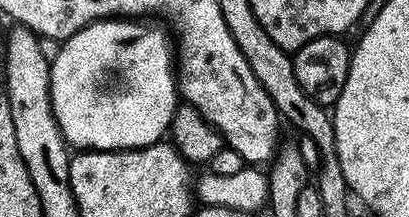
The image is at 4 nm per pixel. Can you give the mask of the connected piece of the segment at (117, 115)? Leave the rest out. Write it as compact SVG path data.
M111 18L109 20L97 20L95 24L89 24L87 28L81 28L76 34L72 34L62 45L59 47L56 58L52 61L50 66L50 97L52 98L52 110L54 111L54 117L56 122L60 126L62 131L62 137L65 138L67 145L73 146L78 150L93 150L96 152L119 152L121 148L146 148L149 144L157 144L167 135L170 127L170 119L174 117L174 112L178 109L180 103L180 93L176 87L176 68L172 63L172 40L162 28L157 28L156 25L150 24L154 22L143 22L138 18Z

